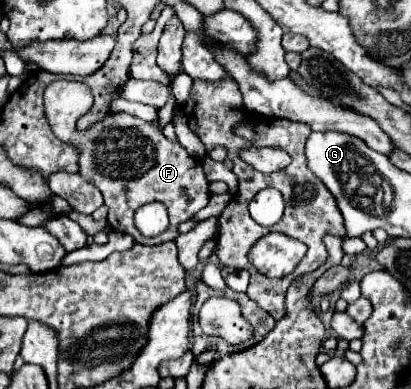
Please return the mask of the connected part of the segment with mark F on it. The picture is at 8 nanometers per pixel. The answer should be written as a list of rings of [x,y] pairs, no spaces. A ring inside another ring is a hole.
[[[45,100],[45,112],[51,130],[59,136],[59,140],[79,150],[79,174],[101,190],[105,206],[109,208],[107,222],[111,230],[131,234],[139,244],[161,244],[175,240],[179,236],[177,226],[207,206],[211,194],[201,160],[197,162],[197,158],[191,158],[177,140],[171,142],[165,138],[163,128],[159,128],[159,120],[145,122],[127,112],[115,112],[95,122],[87,130],[77,130],[67,126],[67,112],[63,110],[67,110],[67,104],[63,106],[59,100]],[[153,200],[159,200],[167,206],[171,224],[163,234],[155,238],[143,238],[133,224],[133,212],[141,204]]]

